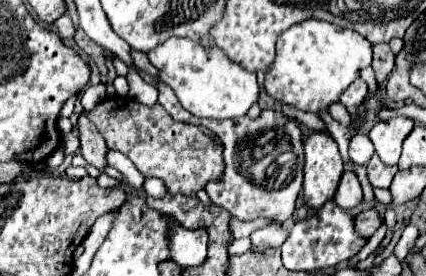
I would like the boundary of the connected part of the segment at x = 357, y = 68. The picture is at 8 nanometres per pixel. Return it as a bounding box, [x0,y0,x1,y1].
[265,18,371,112]

